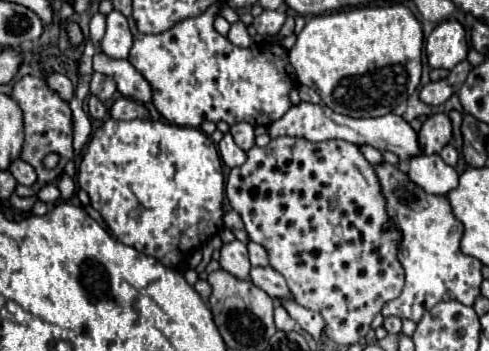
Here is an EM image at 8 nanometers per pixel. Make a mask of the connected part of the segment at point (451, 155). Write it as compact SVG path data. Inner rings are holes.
M449 142L449 144L439 152L439 156L441 156L449 166L455 166L455 164L457 164L457 158L459 158L459 152L457 152L457 148L453 146L453 142Z

